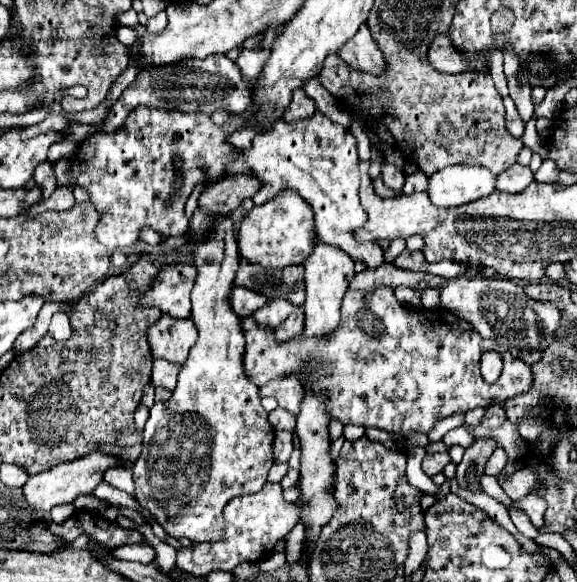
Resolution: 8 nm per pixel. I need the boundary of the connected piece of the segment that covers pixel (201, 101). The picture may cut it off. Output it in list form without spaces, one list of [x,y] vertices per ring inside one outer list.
[[[213,54],[205,60],[199,60],[199,72],[195,72],[189,66],[191,64],[187,60],[187,62],[179,62],[179,64],[165,66],[165,68],[147,68],[145,72],[141,72],[137,76],[137,80],[113,104],[113,108],[109,110],[109,116],[107,116],[107,120],[101,128],[77,124],[77,126],[73,126],[73,132],[69,132],[71,140],[83,142],[93,132],[99,132],[99,130],[113,132],[113,130],[117,130],[123,124],[123,120],[127,118],[127,114],[139,104],[175,108],[175,110],[181,110],[181,112],[205,112],[205,114],[213,114],[219,108],[229,108],[233,114],[241,114],[241,112],[251,108],[251,104],[253,104],[253,100],[251,100],[253,98],[253,84],[255,82],[243,80],[237,64],[231,62],[225,54]]]

